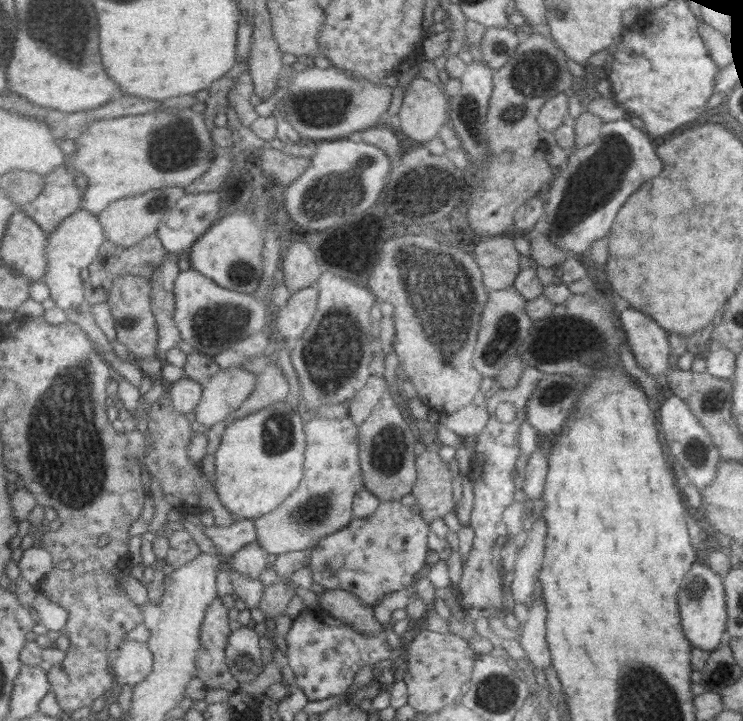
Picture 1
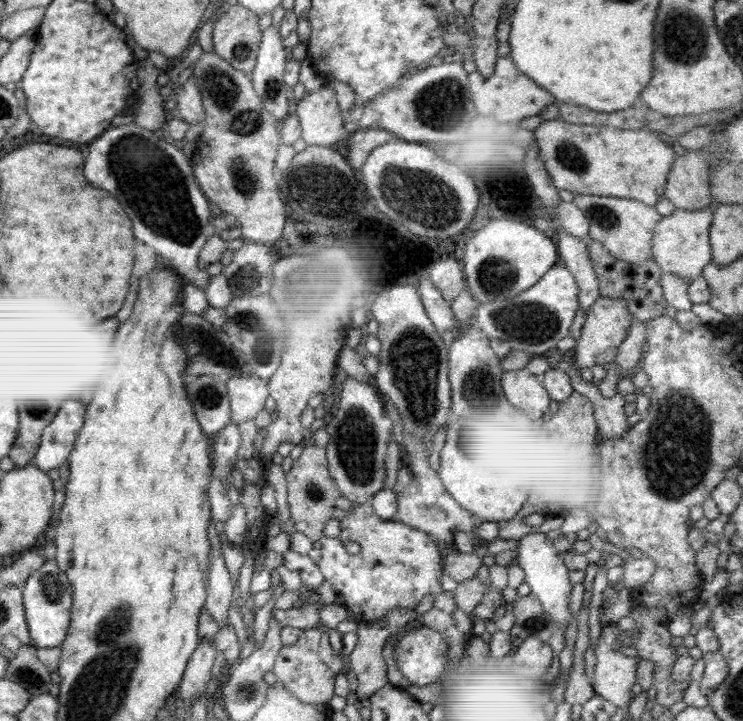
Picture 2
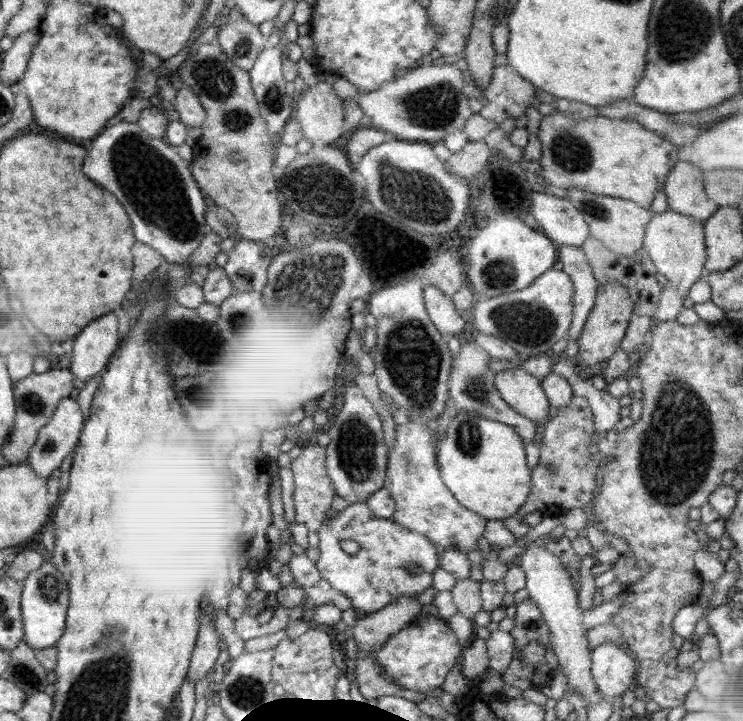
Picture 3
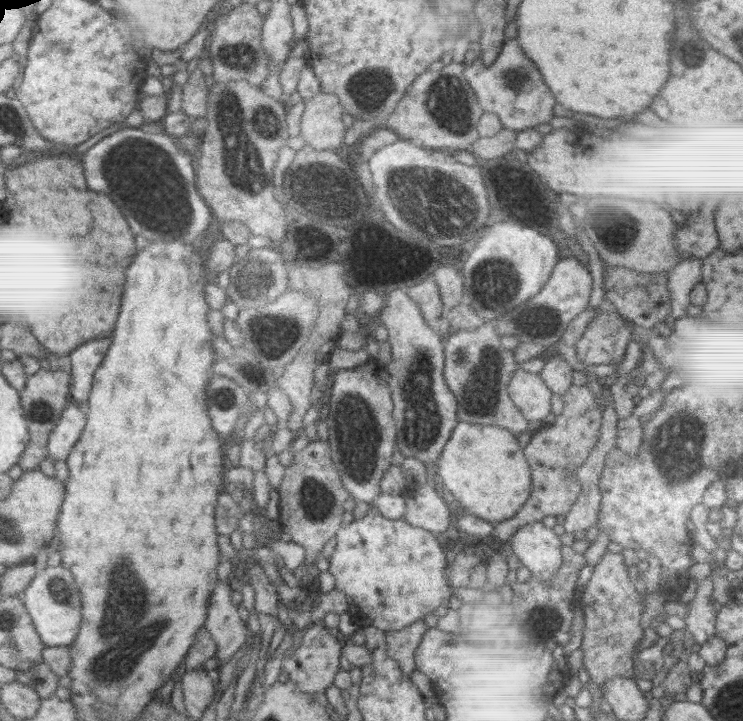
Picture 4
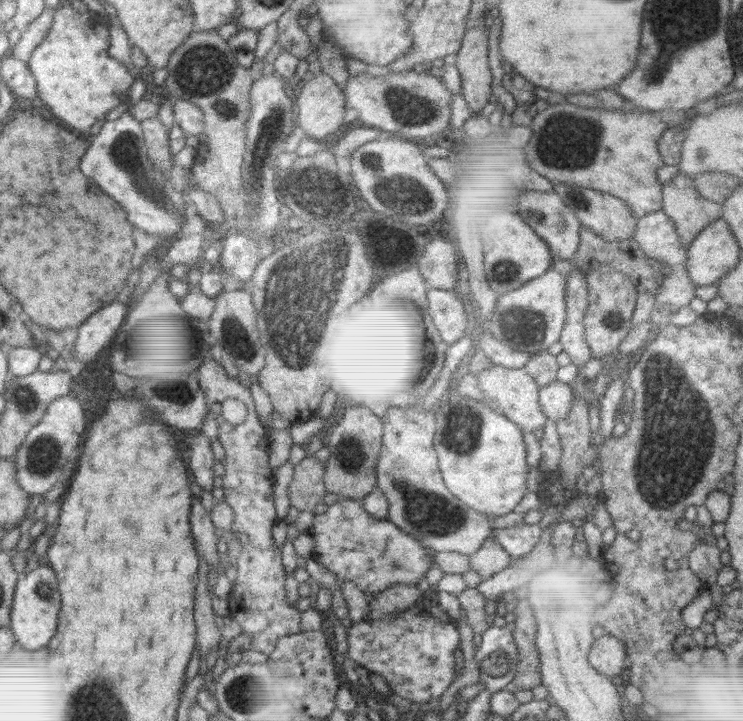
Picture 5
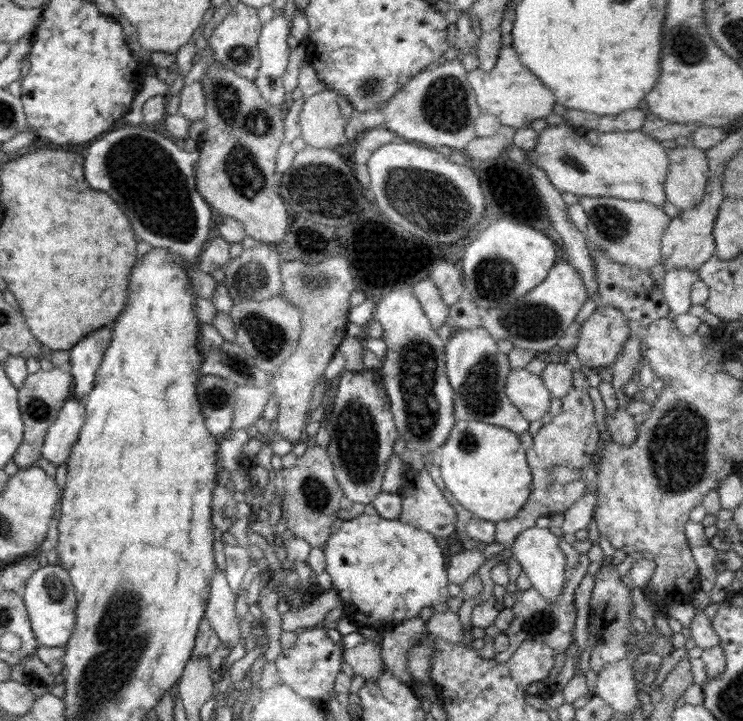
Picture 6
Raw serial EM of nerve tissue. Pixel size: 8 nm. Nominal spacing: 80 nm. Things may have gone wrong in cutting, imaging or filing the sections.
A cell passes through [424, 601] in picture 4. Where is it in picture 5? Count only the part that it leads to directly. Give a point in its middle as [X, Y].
[371, 552]

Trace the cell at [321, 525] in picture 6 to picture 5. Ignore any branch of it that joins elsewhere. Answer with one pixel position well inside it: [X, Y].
[307, 490]

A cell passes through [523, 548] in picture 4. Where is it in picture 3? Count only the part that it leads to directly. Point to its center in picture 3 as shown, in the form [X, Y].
[549, 583]

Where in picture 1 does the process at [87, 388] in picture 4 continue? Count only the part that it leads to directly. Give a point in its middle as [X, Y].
[649, 344]

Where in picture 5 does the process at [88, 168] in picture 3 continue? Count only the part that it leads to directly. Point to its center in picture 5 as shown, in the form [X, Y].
[118, 160]

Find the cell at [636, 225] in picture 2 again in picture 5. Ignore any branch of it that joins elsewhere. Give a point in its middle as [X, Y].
[612, 220]

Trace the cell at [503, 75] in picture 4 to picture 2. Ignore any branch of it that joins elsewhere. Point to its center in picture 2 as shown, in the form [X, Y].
[509, 95]

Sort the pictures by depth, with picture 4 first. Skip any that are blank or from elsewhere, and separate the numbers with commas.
4, 6, 2, 3, 1, 5

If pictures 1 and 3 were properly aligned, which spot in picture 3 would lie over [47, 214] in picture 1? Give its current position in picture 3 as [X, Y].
[695, 214]

